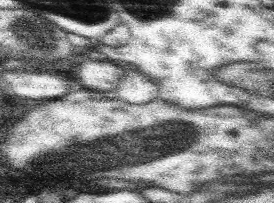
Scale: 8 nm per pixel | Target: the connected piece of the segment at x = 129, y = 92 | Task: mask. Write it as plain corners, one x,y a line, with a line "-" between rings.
133,67
125,69
116,93
120,100
143,105
159,97
159,86
151,82
148,75
142,75
140,70
135,71

